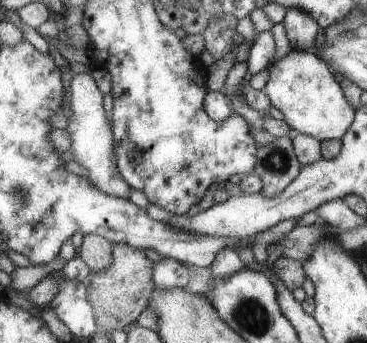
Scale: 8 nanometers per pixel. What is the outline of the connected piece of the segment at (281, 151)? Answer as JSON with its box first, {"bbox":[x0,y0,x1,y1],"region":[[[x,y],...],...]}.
{"bbox":[253,136,302,196],"region":[[[288,136],[274,137],[272,142],[256,148],[256,165],[253,173],[263,181],[264,196],[282,192],[300,172],[302,166],[293,152],[292,139]]]}

